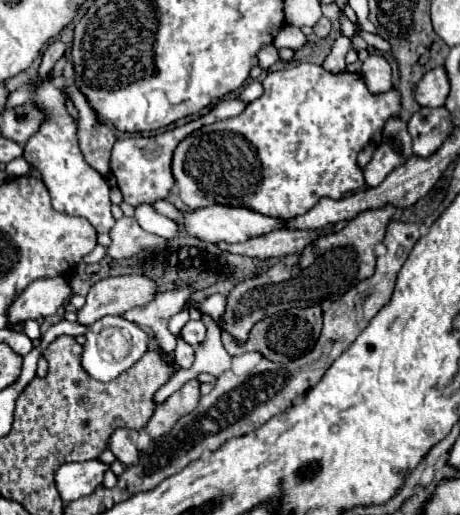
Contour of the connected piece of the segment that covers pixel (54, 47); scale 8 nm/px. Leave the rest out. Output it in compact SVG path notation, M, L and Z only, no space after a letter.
M53 42L49 44L49 48L45 50L43 54L43 62L39 66L39 74L41 76L47 76L51 72L51 68L55 66L55 62L65 54L65 44L63 42Z

